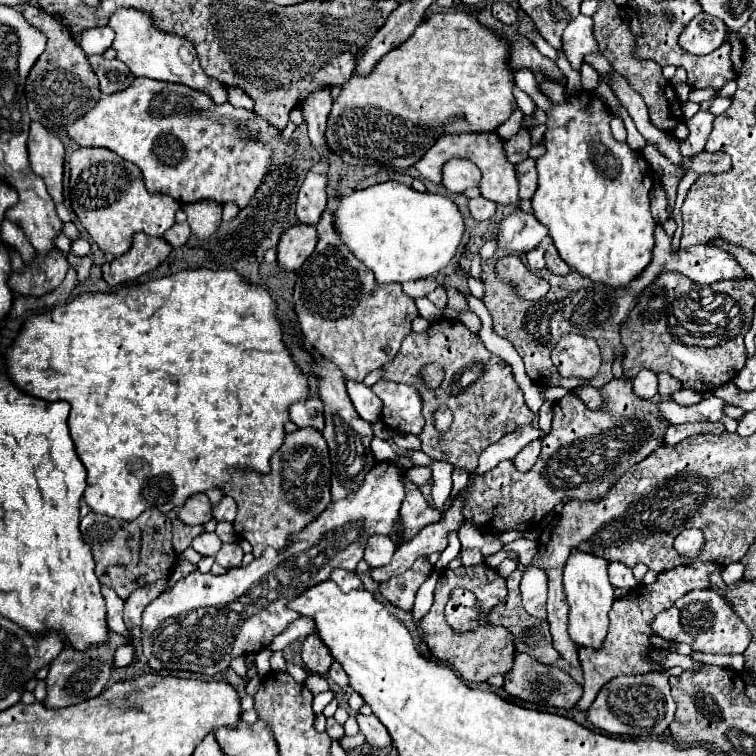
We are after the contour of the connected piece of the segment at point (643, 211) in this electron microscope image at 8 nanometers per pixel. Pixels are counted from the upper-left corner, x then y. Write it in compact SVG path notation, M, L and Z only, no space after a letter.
M581 90L573 96L569 96L567 100L559 102L559 104L553 104L551 110L545 112L547 114L547 132L545 132L545 144L547 144L547 152L535 160L535 166L537 166L537 174L539 174L539 182L537 182L537 190L531 198L531 204L533 204L533 216L543 224L547 226L549 230L549 236L553 238L553 244L559 252L559 256L573 268L577 270L579 274L583 276L589 276L591 280L595 282L605 282L607 286L625 286L631 282L631 278L639 276L643 272L643 268L647 266L647 262L651 262L651 250L653 250L653 230L655 230L655 220L651 216L651 210L649 210L649 190L653 186L653 174L651 174L651 168L649 164L645 162L643 154L641 152L635 152L631 150L625 142L617 142L611 134L611 128L609 128L609 120L611 120L611 114L609 114L609 108L605 106L605 102L595 94L595 92L587 92L587 90Z

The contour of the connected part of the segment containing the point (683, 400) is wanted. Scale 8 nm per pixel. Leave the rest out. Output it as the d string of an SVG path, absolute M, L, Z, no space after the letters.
M681 388L677 392L671 394L671 398L677 402L677 404L683 404L683 406L693 406L693 404L699 404L703 400L701 392L695 392L695 390L687 390L687 388Z

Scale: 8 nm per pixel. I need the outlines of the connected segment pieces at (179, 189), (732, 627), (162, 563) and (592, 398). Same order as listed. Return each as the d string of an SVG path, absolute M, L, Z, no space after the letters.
M135 78L133 84L121 92L109 96L101 94L97 104L65 130L79 146L109 148L121 158L133 162L139 166L147 190L167 194L181 204L215 200L221 204L235 202L239 208L247 206L265 174L279 164L289 162L295 152L295 146L289 146L289 140L279 138L279 130L269 122L263 122L263 118L253 110L239 110L229 102L211 106L211 102L207 102L207 98L197 90L187 90L187 86L169 82L155 82L151 78Z
M691 590L689 594L677 598L671 608L655 616L651 628L661 638L687 642L693 650L713 654L743 654L751 642L749 628L715 590Z
M145 510L131 522L89 512L81 518L81 534L93 550L99 582L113 588L123 600L139 586L169 576L177 562L177 554L171 546L171 520L159 510Z
M579 386L579 388L575 388L575 392L573 394L577 394L577 396L581 396L583 398L583 402L585 402L585 406L589 408L589 410L599 410L603 404L603 396L599 394L601 390L599 388L593 388L593 386Z

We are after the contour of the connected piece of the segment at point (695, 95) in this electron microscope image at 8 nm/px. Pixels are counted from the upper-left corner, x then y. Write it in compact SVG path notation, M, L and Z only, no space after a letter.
M691 88L691 92L689 92L689 100L691 102L709 102L709 100L713 100L715 96L717 96L717 92L719 90L711 90L711 88L703 88L703 90L695 90L695 88Z

